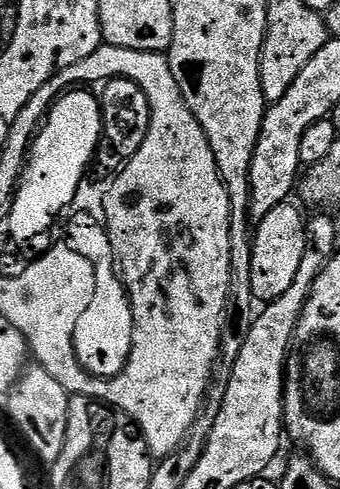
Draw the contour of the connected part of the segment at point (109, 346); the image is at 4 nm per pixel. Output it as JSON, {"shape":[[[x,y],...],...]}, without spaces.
{"shape":[[[88,213],[88,217],[76,217],[68,224],[68,229],[64,229],[60,233],[68,233],[68,245],[81,251],[84,255],[92,257],[92,259],[102,259],[106,261],[106,269],[100,269],[100,289],[98,295],[94,297],[92,305],[84,305],[84,309],[80,309],[78,313],[78,331],[70,343],[70,351],[74,357],[74,351],[78,347],[78,353],[82,357],[82,361],[88,365],[88,369],[84,371],[88,377],[92,377],[94,381],[100,381],[110,377],[120,365],[122,365],[122,357],[126,353],[126,345],[128,345],[128,331],[130,331],[130,317],[132,315],[132,285],[126,279],[126,301],[124,295],[118,287],[118,283],[112,279],[112,275],[108,273],[108,242],[104,239],[102,231],[98,229],[98,225],[94,223],[96,219],[92,219],[92,215]]]}

